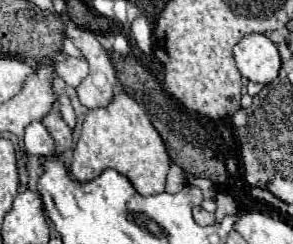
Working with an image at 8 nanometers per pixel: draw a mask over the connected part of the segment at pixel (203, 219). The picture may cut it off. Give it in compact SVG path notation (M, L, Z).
M195 206L195 208L193 208L193 218L195 218L195 222L197 222L199 226L215 224L215 214L211 214L211 212L203 210L201 206Z

